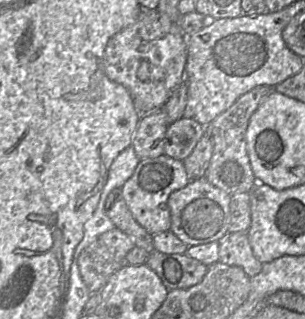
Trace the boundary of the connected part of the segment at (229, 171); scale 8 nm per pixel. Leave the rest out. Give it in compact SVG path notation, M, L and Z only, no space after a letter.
M257 86L239 97L226 111L205 126L213 144L213 154L204 177L213 186L229 195L249 192L256 184L246 144L246 130L249 120L260 103L272 92L275 86Z

